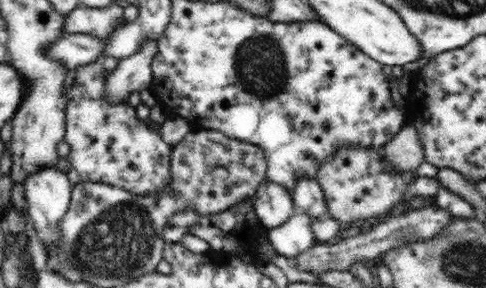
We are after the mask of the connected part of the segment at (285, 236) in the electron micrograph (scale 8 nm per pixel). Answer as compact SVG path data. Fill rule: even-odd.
M304 211L289 217L279 227L269 228L268 242L273 250L288 259L303 253L319 243L312 232L310 223L313 221Z

